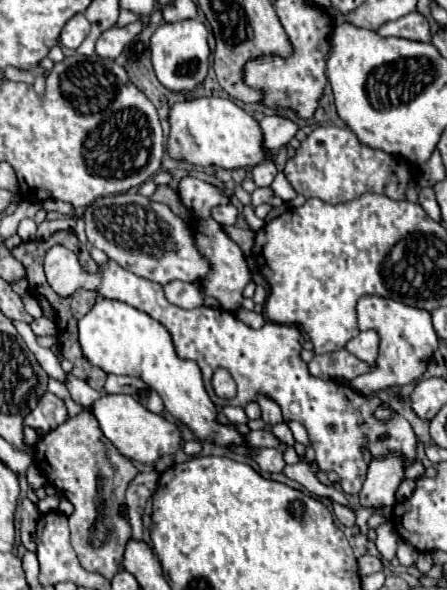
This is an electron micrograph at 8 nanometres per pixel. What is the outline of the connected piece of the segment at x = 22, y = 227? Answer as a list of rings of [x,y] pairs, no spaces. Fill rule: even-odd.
[[[23,219],[19,223],[19,229],[17,229],[17,235],[23,239],[23,241],[29,241],[29,239],[35,239],[35,233],[37,233],[37,225],[33,219]]]

